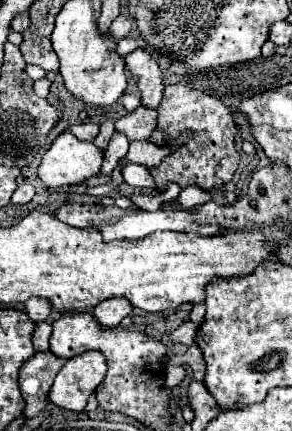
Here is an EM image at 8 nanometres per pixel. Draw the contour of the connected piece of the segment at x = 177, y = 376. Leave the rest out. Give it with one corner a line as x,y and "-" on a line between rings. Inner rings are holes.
168,366
165,372
165,384
169,388
177,386
187,375
182,366

